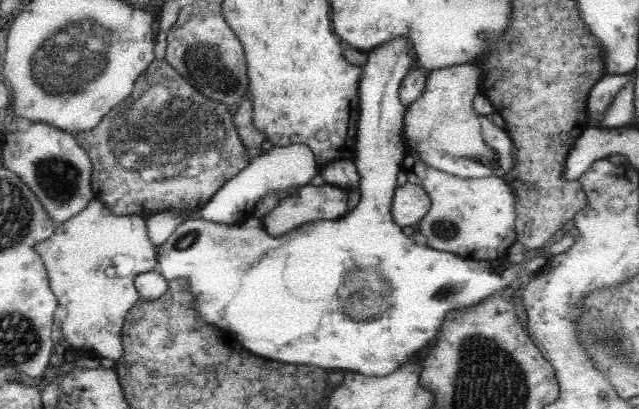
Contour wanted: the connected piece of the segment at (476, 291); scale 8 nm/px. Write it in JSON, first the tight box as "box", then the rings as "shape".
{"box":[157,38,545,376],"shape":[[[397,38],[397,40],[391,40],[380,47],[371,49],[369,56],[366,56],[366,61],[361,66],[362,77],[361,83],[358,85],[357,146],[354,148],[353,156],[360,199],[344,216],[336,220],[316,220],[311,221],[311,224],[302,224],[299,228],[295,228],[295,232],[287,232],[287,236],[279,236],[279,238],[267,236],[263,232],[264,225],[261,219],[257,218],[251,218],[239,226],[223,226],[223,224],[215,224],[215,222],[201,218],[186,219],[175,228],[165,243],[157,246],[159,274],[168,282],[173,279],[187,279],[190,284],[190,294],[194,296],[194,309],[207,324],[215,324],[217,328],[233,332],[235,338],[239,340],[239,344],[243,344],[243,348],[247,348],[249,352],[255,352],[257,356],[263,356],[263,358],[271,358],[271,360],[287,362],[287,364],[311,364],[317,368],[343,368],[343,370],[349,368],[353,372],[363,372],[363,376],[387,376],[393,370],[397,370],[403,362],[407,362],[407,358],[411,354],[415,354],[417,350],[427,346],[439,334],[442,324],[446,322],[446,316],[451,311],[471,305],[475,306],[491,294],[499,294],[497,290],[501,290],[503,286],[506,289],[513,280],[519,278],[520,272],[532,275],[535,268],[540,270],[541,266],[545,264],[545,258],[533,258],[533,256],[537,256],[536,253],[530,254],[527,262],[520,263],[521,266],[509,263],[509,261],[498,262],[497,259],[494,261],[465,260],[455,254],[449,254],[449,252],[437,252],[435,249],[417,246],[411,238],[407,238],[401,232],[399,225],[395,224],[391,214],[391,203],[394,192],[397,190],[395,178],[397,172],[404,170],[403,165],[407,163],[405,129],[402,124],[406,106],[402,104],[401,98],[398,96],[398,88],[402,87],[402,80],[415,66],[415,60],[417,60],[417,56],[409,42],[405,38]]]}

